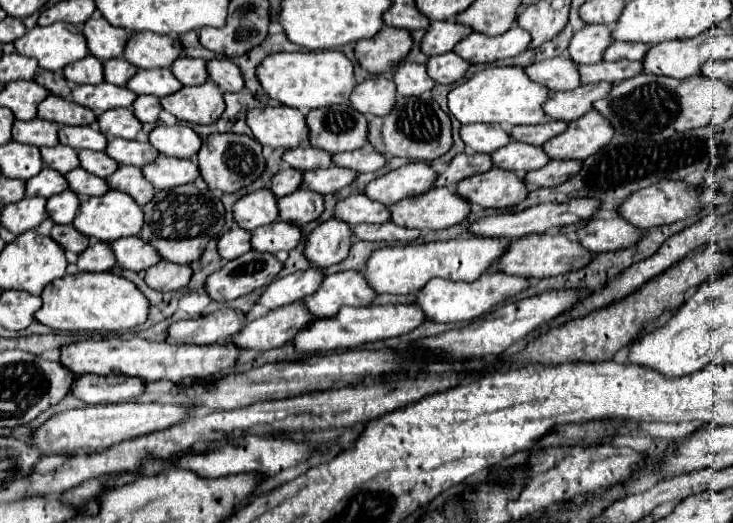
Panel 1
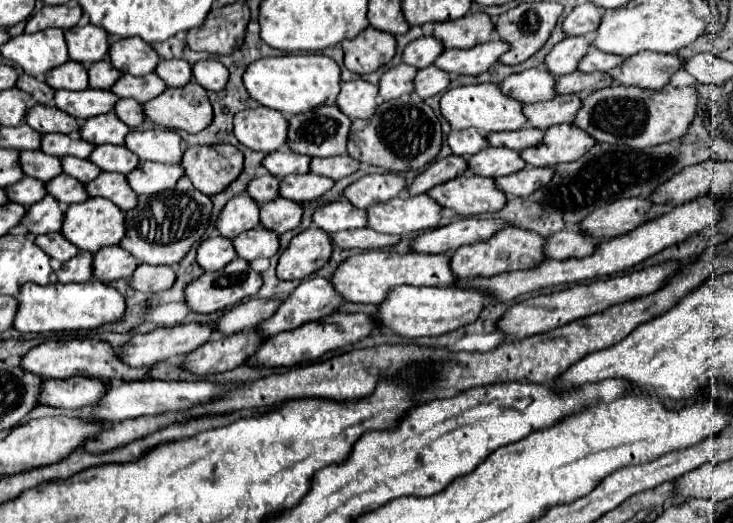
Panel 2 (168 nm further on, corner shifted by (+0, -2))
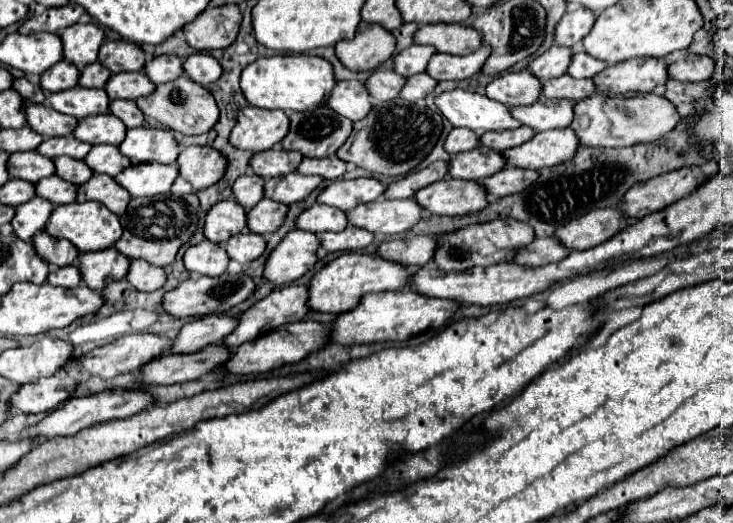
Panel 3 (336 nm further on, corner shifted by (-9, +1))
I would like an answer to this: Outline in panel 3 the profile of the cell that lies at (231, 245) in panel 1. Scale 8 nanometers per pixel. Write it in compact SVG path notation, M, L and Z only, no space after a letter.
M202 241L198 245L192 245L184 253L184 265L190 273L200 273L208 277L218 277L228 269L228 253L224 245Z

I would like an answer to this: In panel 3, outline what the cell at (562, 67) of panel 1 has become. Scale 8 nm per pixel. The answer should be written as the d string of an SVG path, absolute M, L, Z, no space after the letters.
M528 69L504 73L486 87L488 97L508 107L532 105L534 101L540 99L540 91L542 91L540 79L534 77Z

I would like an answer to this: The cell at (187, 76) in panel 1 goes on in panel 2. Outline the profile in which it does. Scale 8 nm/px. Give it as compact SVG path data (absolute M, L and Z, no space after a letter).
M161 60L155 68L155 74L167 86L183 86L191 80L191 64L185 60Z

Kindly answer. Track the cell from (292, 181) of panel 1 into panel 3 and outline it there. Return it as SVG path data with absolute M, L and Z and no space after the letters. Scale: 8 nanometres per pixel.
M248 173L248 175L242 175L232 189L234 189L236 201L246 209L252 209L264 197L264 179L256 177L254 173Z

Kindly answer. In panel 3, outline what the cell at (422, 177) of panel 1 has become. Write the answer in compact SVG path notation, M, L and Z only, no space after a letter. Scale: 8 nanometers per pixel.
M360 177L354 181L334 181L330 183L320 195L318 203L326 203L332 207L338 207L342 211L354 209L360 203L374 201L376 197L384 195L386 185L378 181L376 177Z

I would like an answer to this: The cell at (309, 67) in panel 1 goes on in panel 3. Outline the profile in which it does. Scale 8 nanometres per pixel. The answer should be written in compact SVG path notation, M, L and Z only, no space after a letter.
M274 55L274 57L260 57L256 63L250 63L240 77L242 93L246 101L254 107L262 109L292 109L304 111L314 109L332 93L336 79L334 67L324 57L316 55Z

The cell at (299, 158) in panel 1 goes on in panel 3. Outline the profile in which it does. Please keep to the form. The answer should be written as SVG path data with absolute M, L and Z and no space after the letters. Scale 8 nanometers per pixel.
M268 149L262 153L256 153L250 161L256 175L264 179L272 179L278 175L294 173L298 165L302 163L304 155L298 151L286 151L286 149Z

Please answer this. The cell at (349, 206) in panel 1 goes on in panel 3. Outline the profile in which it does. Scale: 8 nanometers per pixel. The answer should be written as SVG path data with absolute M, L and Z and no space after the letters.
M314 203L310 209L302 211L296 221L298 229L312 231L312 233L342 231L346 225L348 225L348 217L344 211L330 205L322 205L322 203Z

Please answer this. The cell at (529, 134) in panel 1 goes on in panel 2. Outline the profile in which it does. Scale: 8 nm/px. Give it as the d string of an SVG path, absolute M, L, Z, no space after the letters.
M525 126L525 128L513 130L513 132L493 132L493 134L487 134L485 138L491 146L523 150L523 148L539 144L539 140L543 140L543 132L533 126Z

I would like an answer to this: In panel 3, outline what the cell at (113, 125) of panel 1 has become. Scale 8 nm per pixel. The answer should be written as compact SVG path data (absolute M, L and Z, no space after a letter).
M104 113L104 115L84 117L80 125L74 129L74 137L90 145L100 145L100 143L120 145L126 137L126 131L128 129L116 115Z

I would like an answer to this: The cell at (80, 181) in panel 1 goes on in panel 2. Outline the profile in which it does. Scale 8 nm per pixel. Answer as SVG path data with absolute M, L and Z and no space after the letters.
M59 174L55 176L55 180L45 182L45 190L49 196L55 196L55 200L59 200L61 204L77 204L89 198L85 186L65 174Z

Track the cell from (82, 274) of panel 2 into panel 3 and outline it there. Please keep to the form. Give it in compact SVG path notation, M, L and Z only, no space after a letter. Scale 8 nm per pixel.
M68 265L68 267L60 267L58 271L50 273L48 275L48 283L52 285L62 285L62 287L78 287L80 285L80 269L74 267L74 265Z

